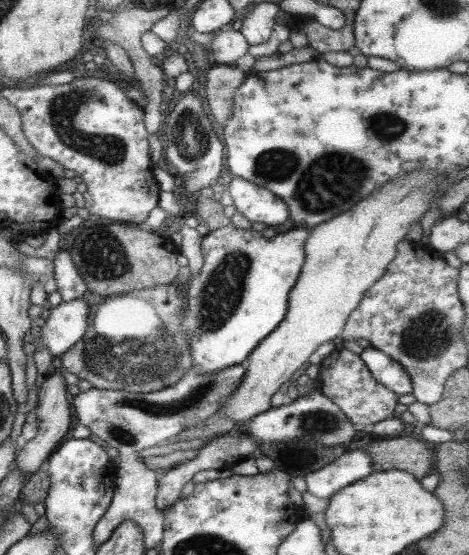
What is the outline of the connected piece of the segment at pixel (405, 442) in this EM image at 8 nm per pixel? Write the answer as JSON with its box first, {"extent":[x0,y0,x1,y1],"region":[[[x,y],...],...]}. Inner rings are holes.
{"extent":[362,436,435,481],"region":[[[410,436],[379,439],[377,442],[372,442],[362,449],[366,450],[370,456],[374,472],[386,470],[407,471],[419,481],[422,477],[426,477],[426,475],[434,471],[435,459],[429,446]]]}

